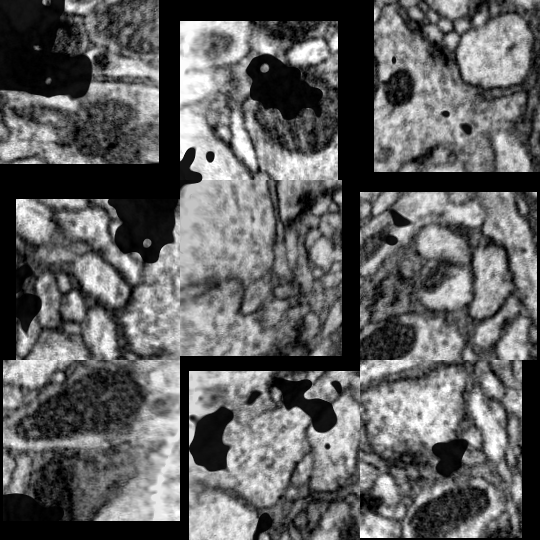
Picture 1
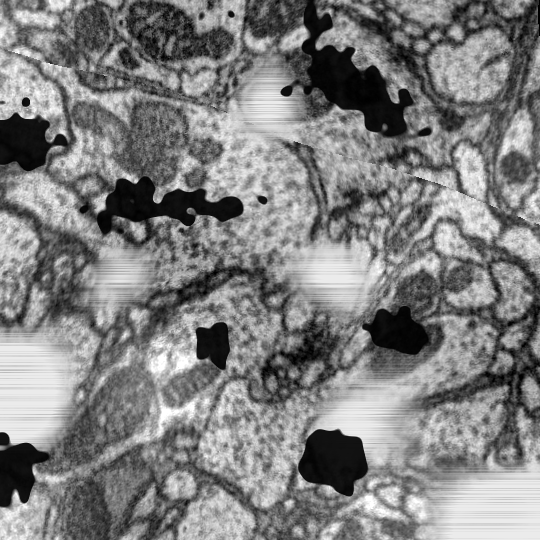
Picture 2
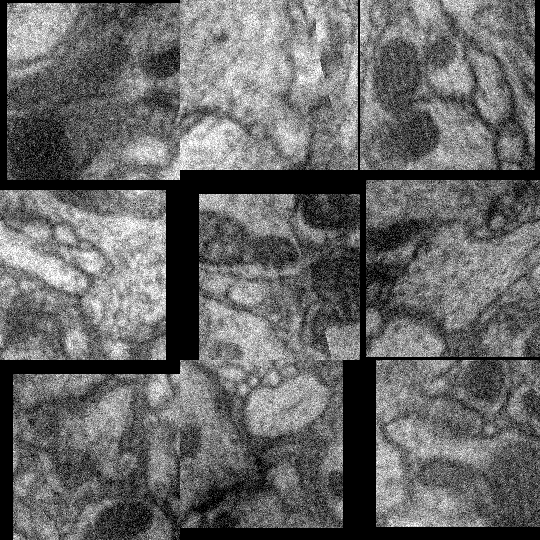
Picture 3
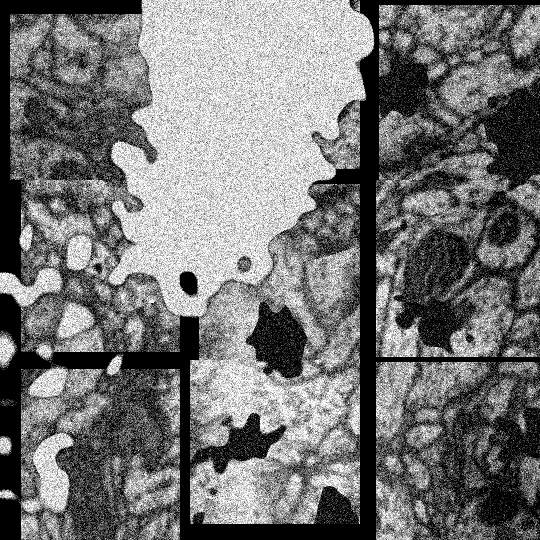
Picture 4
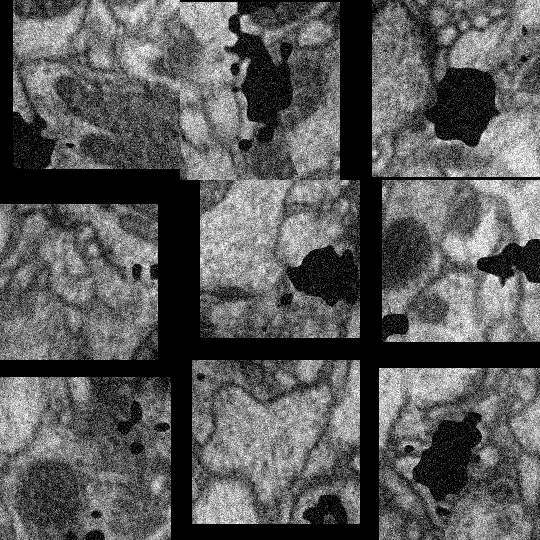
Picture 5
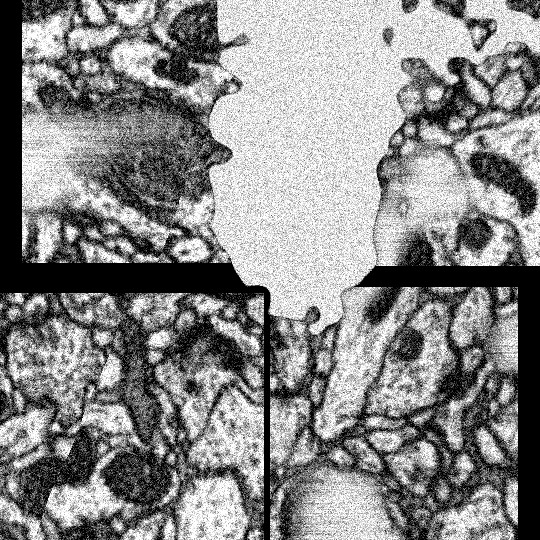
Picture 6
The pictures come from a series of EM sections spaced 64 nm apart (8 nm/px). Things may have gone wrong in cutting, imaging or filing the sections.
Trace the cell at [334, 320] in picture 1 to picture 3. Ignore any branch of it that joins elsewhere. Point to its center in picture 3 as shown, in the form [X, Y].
[351, 132]

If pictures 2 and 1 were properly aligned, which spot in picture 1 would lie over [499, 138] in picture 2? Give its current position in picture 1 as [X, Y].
[534, 114]

